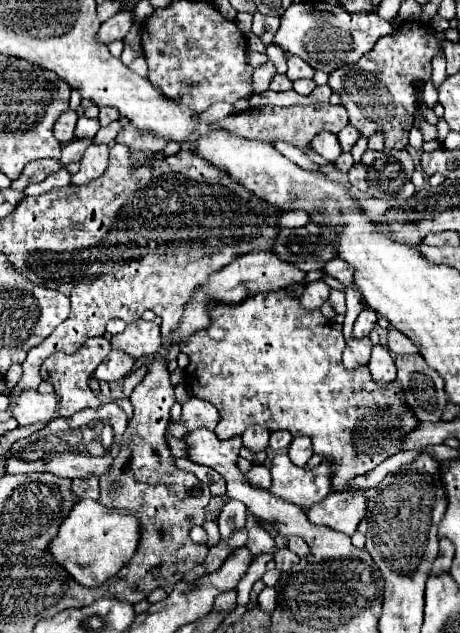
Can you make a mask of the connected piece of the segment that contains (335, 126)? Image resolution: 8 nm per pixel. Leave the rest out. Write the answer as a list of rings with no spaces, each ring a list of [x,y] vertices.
[[[319,103],[319,105],[293,105],[293,107],[259,107],[259,109],[247,109],[247,111],[239,111],[229,115],[227,119],[221,119],[217,125],[233,131],[237,135],[243,135],[247,139],[261,139],[261,141],[275,141],[275,139],[283,139],[293,143],[295,147],[303,149],[309,147],[313,135],[317,135],[319,131],[329,131],[329,133],[339,133],[345,125],[347,125],[347,109],[343,105],[331,105],[327,103]]]

